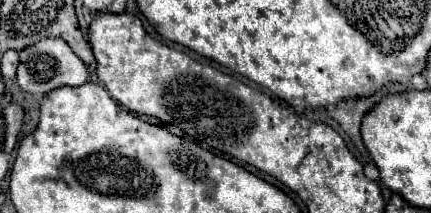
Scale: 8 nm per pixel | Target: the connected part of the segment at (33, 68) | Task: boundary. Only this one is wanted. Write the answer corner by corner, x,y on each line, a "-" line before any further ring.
45,38
31,48
23,48
19,52
19,66
17,66
17,84
31,94
47,94
59,86
81,86
87,82
87,66
83,60
65,44
61,38

